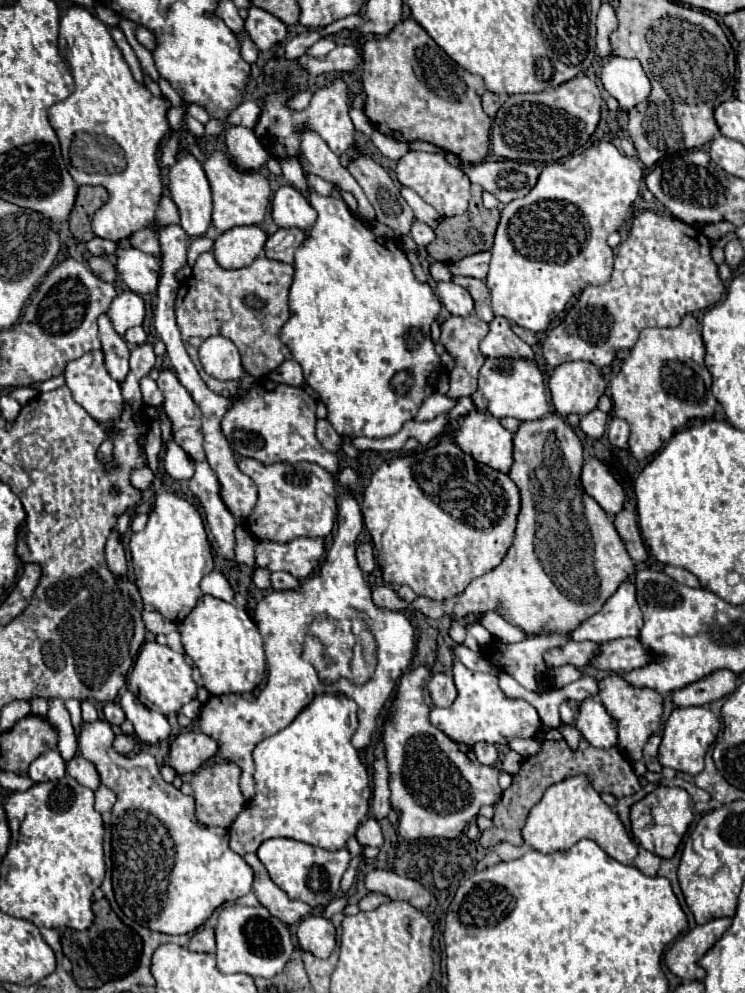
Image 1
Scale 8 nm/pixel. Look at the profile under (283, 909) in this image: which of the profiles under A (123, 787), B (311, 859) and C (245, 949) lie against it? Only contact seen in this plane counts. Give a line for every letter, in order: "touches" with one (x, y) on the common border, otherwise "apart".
A: touches (252, 871)
B: touches (279, 886)
C: touches (275, 916)

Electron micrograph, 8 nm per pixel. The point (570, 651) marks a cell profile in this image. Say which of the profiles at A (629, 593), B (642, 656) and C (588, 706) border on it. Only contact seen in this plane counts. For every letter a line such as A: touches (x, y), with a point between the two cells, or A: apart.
A: touches (586, 641)
B: touches (594, 656)
C: apart

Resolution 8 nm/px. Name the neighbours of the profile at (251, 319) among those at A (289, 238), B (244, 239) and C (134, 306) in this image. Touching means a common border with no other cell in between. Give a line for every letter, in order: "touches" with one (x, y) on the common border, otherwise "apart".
A: touches (277, 260)
B: touches (232, 268)
C: apart

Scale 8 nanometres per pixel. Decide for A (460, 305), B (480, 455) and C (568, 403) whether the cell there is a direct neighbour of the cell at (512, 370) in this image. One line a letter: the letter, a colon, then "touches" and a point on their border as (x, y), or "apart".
A: apart
B: touches (489, 413)
C: touches (548, 396)

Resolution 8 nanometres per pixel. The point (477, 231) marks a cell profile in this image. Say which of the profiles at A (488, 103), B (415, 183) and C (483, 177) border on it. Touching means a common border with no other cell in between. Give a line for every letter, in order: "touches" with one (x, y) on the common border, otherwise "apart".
A: apart
B: touches (465, 209)
C: touches (478, 185)

